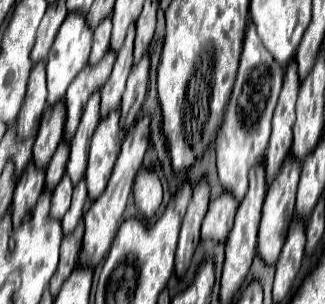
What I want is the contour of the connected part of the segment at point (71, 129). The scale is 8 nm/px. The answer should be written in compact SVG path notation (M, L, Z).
M108 51L98 65L86 65L78 73L78 77L72 81L72 85L68 87L68 93L66 93L66 99L64 99L64 103L66 103L64 139L66 141L70 141L74 137L76 127L78 127L80 117L82 117L82 111L84 111L90 95L94 91L100 91L102 85L108 81L112 67L114 67L114 59L116 59L116 53Z

